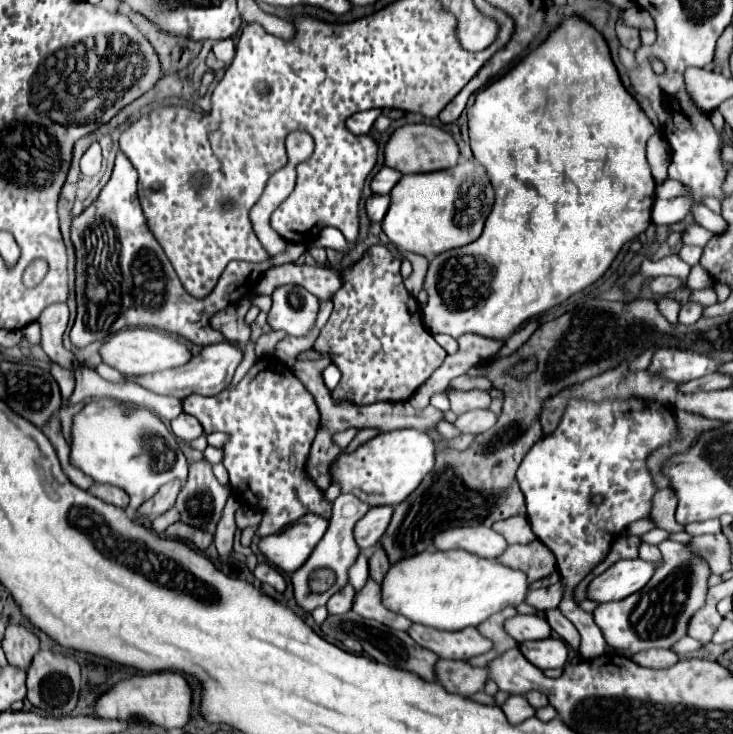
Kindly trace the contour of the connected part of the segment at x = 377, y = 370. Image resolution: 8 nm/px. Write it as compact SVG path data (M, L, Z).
M372 245L356 263L342 269L342 281L344 285L332 299L334 311L314 343L314 349L328 355L342 373L340 383L330 395L338 401L350 401L354 405L408 401L414 391L442 365L446 351L424 329L422 313L416 299L408 291L404 291L404 283L400 277L400 257L396 257L384 245Z

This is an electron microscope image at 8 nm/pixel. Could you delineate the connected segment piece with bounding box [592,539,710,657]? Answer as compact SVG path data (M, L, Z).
M662 541L658 545L664 565L656 569L654 577L648 581L640 593L632 593L622 601L602 603L594 609L594 621L602 629L602 635L608 645L620 649L626 657L636 655L652 647L672 647L678 639L686 635L690 617L706 603L708 593L708 565L688 551L686 545L676 541Z

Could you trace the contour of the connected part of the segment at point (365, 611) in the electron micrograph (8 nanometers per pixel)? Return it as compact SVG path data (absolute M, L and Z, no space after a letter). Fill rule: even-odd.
M368 577L366 585L356 593L356 599L354 599L354 605L352 605L352 611L366 617L366 619L376 619L392 629L402 629L406 631L412 621L406 619L404 615L396 615L392 611L388 611L382 601L380 601L380 583L372 581Z

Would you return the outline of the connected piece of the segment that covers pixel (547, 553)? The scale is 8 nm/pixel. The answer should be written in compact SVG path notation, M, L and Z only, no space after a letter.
M538 539L528 545L510 545L498 561L512 569L524 571L528 577L528 583L534 583L556 571L554 553Z

